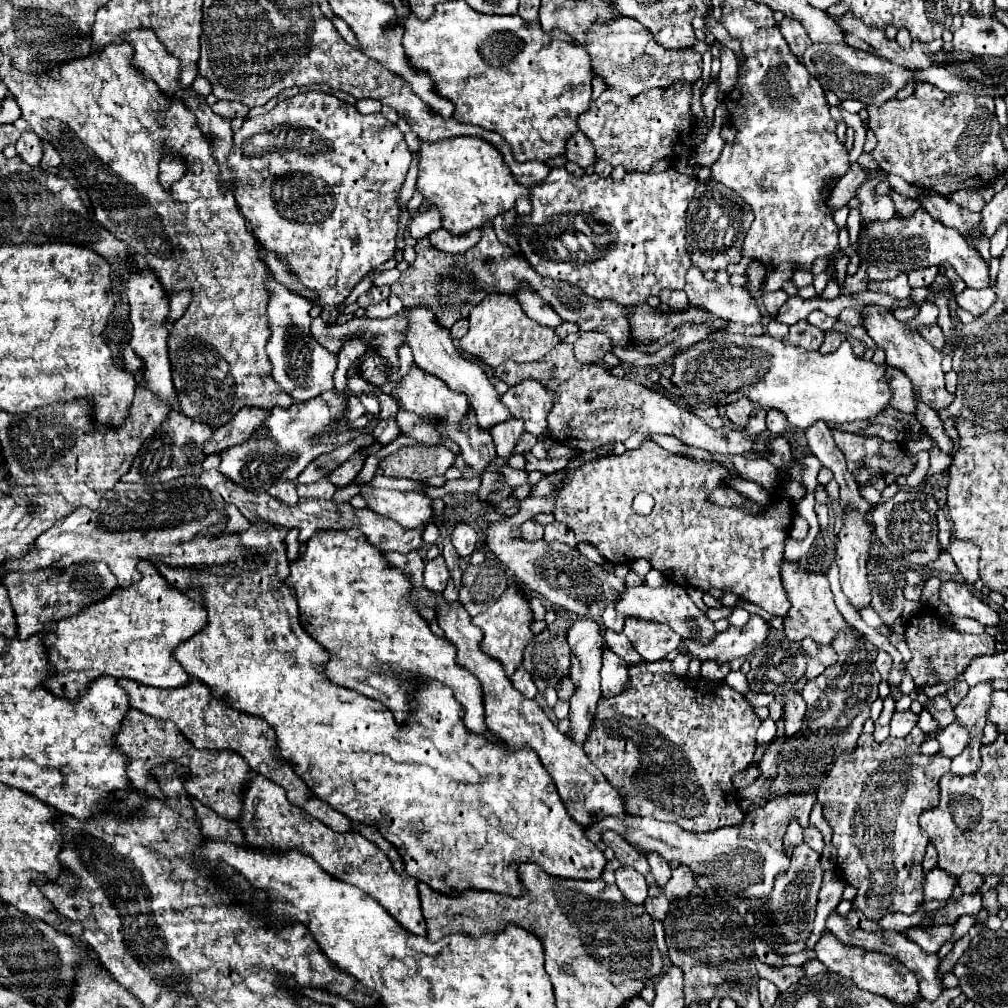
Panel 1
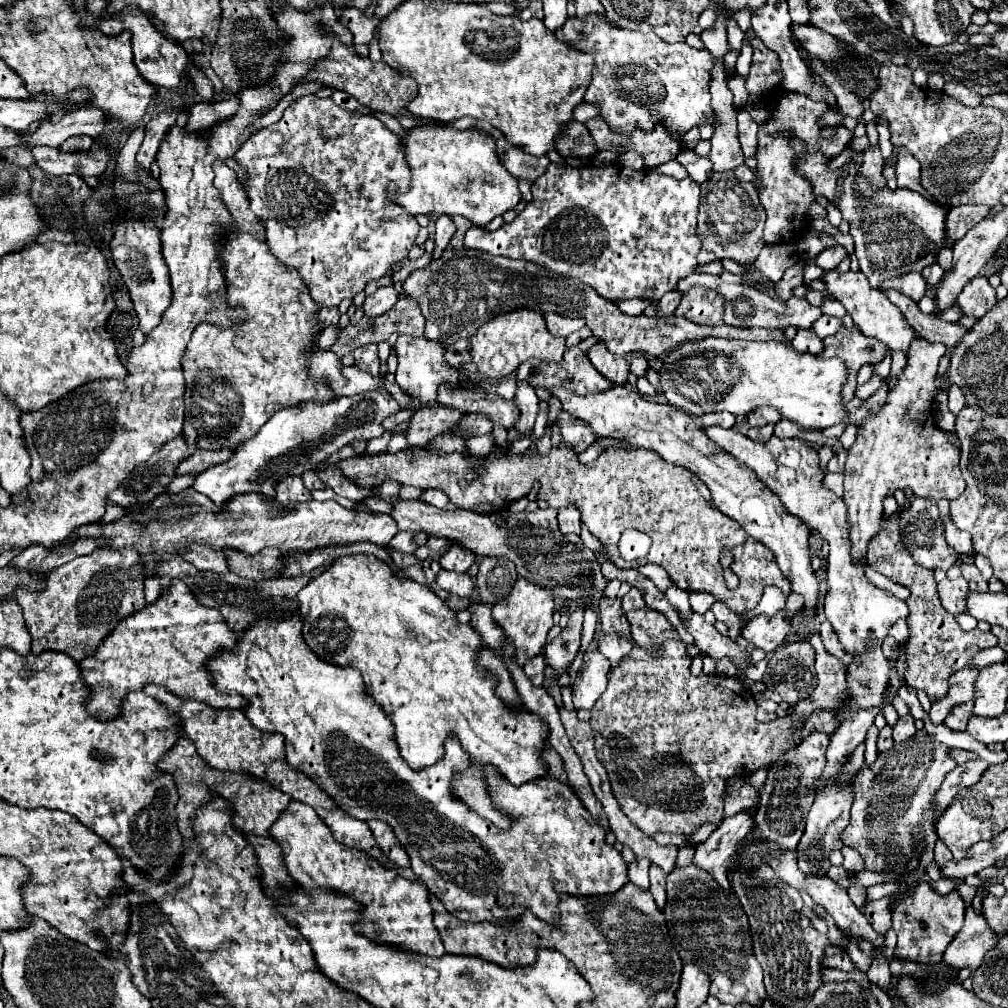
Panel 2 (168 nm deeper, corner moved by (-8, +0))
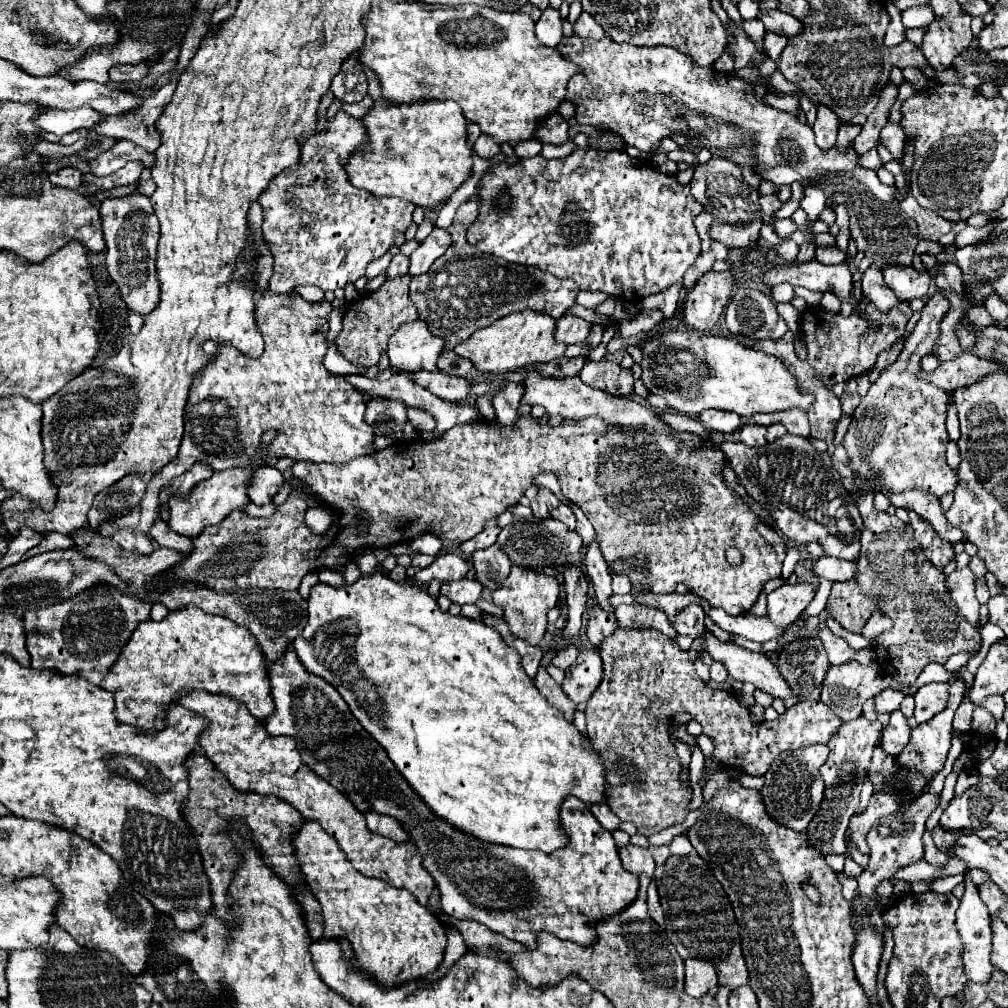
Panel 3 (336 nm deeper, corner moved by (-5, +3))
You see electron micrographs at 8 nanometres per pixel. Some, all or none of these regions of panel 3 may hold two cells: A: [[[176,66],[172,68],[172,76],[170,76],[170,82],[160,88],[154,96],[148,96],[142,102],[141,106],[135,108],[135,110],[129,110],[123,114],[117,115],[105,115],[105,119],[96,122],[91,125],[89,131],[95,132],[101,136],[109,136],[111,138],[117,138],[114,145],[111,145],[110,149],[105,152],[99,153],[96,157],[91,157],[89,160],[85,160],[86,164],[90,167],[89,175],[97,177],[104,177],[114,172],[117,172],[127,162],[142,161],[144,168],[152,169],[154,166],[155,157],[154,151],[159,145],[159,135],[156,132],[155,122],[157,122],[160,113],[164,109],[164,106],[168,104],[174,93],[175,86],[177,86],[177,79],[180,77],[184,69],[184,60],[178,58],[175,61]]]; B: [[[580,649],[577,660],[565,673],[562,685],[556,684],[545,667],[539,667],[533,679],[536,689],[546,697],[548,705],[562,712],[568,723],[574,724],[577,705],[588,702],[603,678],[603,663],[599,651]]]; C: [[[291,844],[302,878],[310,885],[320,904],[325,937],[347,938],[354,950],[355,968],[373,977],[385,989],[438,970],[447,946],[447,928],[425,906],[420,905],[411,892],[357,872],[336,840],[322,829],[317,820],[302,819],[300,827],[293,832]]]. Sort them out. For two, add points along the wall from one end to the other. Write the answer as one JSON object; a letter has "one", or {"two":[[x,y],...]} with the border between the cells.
{"A":{"two":[[117,139],[130,139],[152,153]]},"B":{"two":[[561,685],[561,690],[576,705]]},"C":"one"}

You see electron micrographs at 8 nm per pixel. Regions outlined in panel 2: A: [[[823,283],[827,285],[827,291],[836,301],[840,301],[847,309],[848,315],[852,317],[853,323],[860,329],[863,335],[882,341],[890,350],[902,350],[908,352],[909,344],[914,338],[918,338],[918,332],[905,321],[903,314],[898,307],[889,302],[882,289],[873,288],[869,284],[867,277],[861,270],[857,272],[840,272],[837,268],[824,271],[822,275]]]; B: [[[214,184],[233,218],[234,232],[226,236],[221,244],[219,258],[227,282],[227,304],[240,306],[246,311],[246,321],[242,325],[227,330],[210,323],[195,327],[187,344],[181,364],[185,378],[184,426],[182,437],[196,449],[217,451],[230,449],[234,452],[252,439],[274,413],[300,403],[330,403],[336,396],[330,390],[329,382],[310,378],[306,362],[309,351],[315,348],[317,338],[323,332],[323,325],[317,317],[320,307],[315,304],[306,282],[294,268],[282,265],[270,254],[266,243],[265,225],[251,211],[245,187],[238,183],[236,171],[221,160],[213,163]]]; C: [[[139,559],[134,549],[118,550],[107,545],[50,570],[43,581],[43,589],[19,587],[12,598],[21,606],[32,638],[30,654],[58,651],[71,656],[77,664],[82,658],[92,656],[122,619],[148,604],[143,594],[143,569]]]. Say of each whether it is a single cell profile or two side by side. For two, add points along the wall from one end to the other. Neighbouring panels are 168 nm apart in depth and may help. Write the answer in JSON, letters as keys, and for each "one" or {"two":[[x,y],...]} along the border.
{"A":"one","B":"one","C":"one"}

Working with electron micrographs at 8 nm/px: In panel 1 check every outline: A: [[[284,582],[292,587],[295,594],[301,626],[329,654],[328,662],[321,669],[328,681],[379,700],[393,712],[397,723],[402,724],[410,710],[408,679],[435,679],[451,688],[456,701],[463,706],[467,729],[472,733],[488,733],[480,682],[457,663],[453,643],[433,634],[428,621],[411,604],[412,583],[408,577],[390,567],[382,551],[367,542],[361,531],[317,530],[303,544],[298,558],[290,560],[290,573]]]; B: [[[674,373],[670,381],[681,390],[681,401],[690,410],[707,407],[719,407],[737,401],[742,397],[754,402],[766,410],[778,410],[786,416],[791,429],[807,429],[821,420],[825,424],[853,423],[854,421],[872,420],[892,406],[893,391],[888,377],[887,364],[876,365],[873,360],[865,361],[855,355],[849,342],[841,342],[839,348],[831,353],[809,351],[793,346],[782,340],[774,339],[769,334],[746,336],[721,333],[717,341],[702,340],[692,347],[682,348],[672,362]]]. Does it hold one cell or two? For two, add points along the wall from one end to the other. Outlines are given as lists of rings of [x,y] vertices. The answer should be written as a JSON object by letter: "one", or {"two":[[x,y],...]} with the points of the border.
{"A":"one","B":"one"}

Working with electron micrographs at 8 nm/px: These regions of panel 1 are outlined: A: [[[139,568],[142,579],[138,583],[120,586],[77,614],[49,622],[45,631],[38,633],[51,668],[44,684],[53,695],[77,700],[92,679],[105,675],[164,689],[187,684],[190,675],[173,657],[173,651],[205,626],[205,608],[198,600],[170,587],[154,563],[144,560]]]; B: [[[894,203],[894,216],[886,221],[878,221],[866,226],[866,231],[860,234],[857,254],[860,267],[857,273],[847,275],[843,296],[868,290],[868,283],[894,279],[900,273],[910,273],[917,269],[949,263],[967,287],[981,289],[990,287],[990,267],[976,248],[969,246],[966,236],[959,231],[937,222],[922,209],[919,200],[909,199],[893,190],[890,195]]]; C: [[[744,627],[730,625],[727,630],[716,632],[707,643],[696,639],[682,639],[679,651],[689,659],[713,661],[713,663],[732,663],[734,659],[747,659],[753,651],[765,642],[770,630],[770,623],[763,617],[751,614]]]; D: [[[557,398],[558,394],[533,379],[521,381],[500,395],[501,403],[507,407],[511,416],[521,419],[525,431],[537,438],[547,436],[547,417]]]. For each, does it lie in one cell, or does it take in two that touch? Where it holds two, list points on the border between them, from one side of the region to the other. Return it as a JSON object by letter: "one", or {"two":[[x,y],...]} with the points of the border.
{"A":"one","B":{"two":[[921,209],[916,210],[905,219],[894,214]]},"C":"one","D":"one"}

